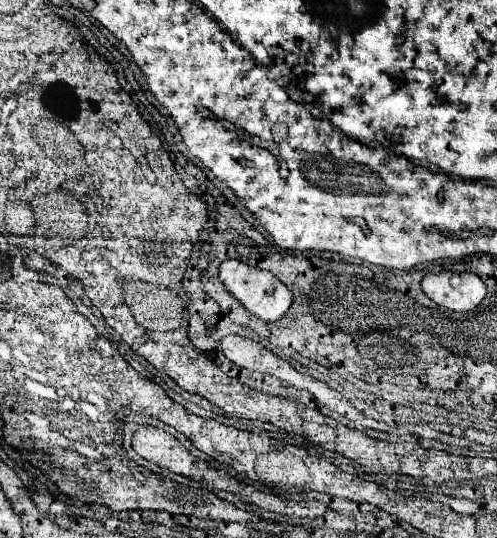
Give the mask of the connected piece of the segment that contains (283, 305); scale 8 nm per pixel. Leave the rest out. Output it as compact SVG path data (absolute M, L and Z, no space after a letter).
M240 260L222 262L218 270L218 278L230 296L234 296L250 314L254 314L264 322L276 322L280 316L286 314L286 310L292 304L292 292L274 274L258 268L250 268Z

